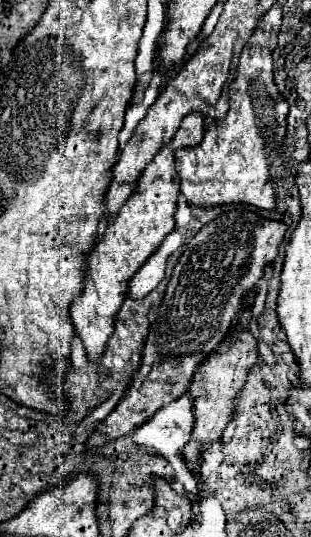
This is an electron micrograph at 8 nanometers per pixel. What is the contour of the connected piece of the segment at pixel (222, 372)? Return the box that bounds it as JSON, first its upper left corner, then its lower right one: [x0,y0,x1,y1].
[183,327,257,465]

